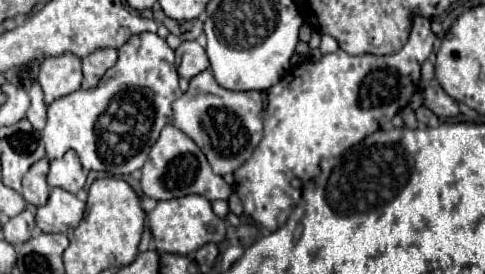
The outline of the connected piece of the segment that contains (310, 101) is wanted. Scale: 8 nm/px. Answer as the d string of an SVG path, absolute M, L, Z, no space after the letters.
M413 16L413 30L407 40L407 44L393 54L375 56L375 54L363 54L363 56L351 56L345 50L337 50L333 54L323 54L317 62L303 62L297 66L289 76L285 76L279 84L267 88L263 92L263 116L265 116L265 134L255 152L251 154L251 160L243 164L243 168L237 168L233 190L243 202L245 214L251 216L255 222L269 230L277 230L277 216L283 210L291 210L299 204L301 190L291 186L293 178L317 178L321 172L321 160L341 156L351 146L359 144L363 138L367 138L371 132L379 130L379 124L383 118L389 116L389 120L401 112L403 106L407 106L415 94L415 90L421 84L421 66L433 52L435 34L431 30L431 24L423 16Z

